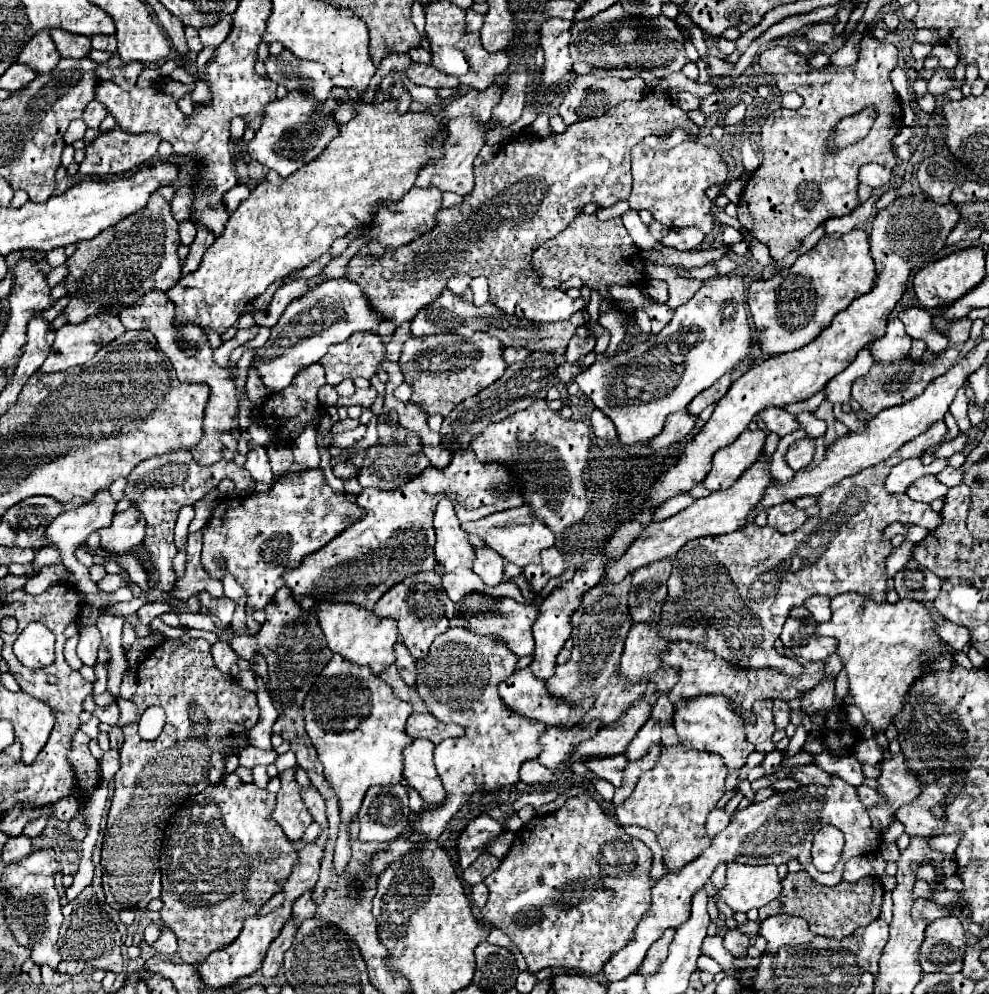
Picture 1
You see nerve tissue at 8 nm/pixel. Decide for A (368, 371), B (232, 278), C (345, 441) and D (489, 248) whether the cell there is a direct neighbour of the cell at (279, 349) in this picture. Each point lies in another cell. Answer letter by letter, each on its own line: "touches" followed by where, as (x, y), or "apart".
A: touches (345, 340)
B: apart
C: apart
D: touches (366, 296)

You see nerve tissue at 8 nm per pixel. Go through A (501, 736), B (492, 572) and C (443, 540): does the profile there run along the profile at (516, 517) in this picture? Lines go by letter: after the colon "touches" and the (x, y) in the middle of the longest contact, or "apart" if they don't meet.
A: apart
B: touches (496, 552)
C: touches (463, 529)

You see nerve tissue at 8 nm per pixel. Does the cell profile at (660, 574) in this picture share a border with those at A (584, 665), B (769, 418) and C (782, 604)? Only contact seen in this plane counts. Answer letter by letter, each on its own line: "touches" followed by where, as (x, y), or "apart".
A: touches (628, 599)
B: apart
C: touches (667, 581)

